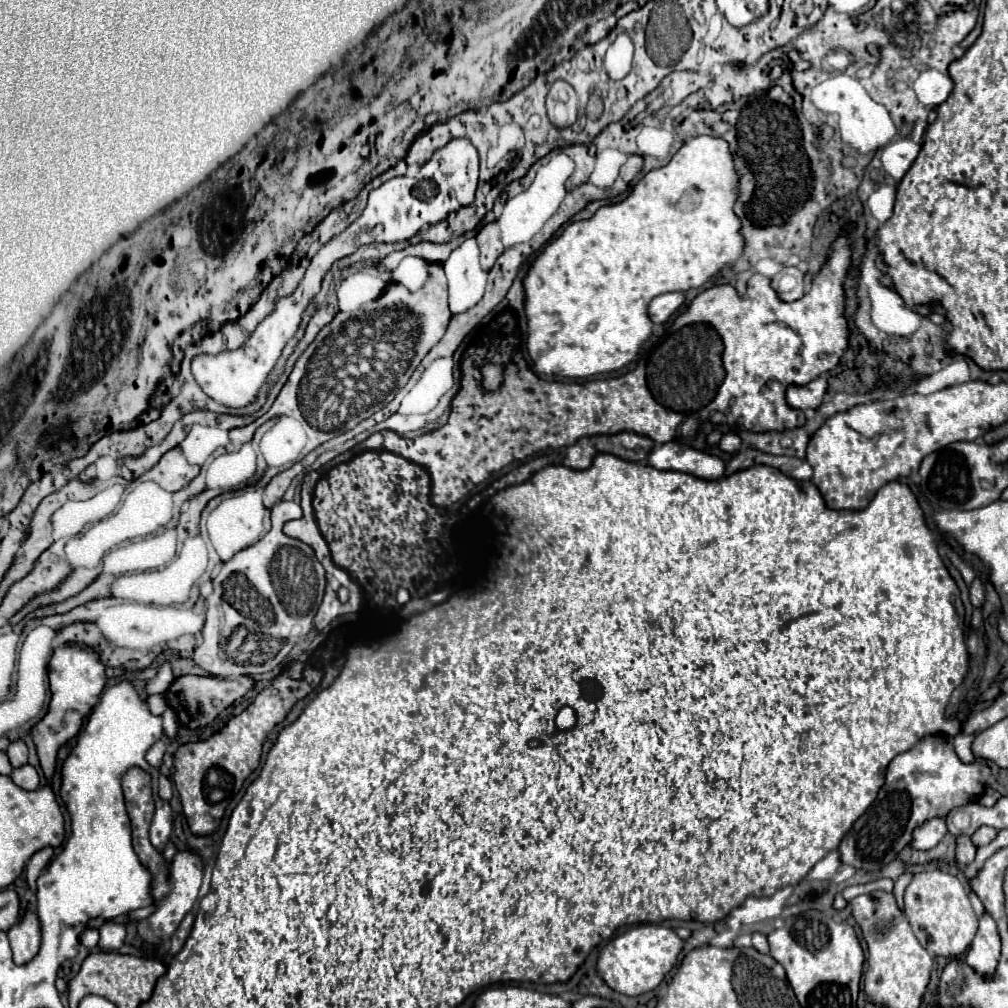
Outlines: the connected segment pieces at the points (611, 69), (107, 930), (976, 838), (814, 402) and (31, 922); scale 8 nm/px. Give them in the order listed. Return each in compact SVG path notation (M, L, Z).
M619 33L605 55L605 69L609 77L623 79L631 69L631 59L633 59L633 41L631 37L627 37L627 33Z
M105 923L101 929L101 939L99 939L99 949L103 951L117 951L121 945L123 945L123 939L125 939L125 925L123 923Z
M985 825L985 827L979 827L971 839L973 839L973 843L975 843L977 847L983 847L983 845L987 845L995 835L997 835L995 828Z
M817 377L807 385L791 385L787 389L787 403L793 409L807 409L807 407L815 409L821 405L825 391L827 391L827 381L823 377Z
M27 911L25 919L21 919L19 925L13 925L7 931L7 937L9 937L11 949L13 949L13 961L17 965L31 961L37 955L41 943L40 924L35 913Z

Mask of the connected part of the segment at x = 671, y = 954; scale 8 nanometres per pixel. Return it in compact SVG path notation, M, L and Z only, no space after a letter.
M653 923L635 925L625 933L613 937L601 949L597 959L597 973L611 989L623 995L641 995L655 989L663 981L663 977L673 969L673 965L677 963L677 955L681 953L681 947L683 941L677 937L673 929Z

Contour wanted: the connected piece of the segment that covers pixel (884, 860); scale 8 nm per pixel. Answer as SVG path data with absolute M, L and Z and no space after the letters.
M923 737L913 749L897 755L889 763L885 785L881 787L875 803L855 821L839 845L841 863L853 865L859 871L879 873L881 867L891 863L897 853L909 845L911 831L923 821L945 817L953 807L979 801L989 777L991 769L987 765L959 761L949 737Z

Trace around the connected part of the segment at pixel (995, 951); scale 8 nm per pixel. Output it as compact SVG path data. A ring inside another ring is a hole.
M985 911L979 919L979 931L965 955L965 961L971 967L975 967L977 973L991 975L999 961L999 949L1001 949L1001 941L999 941L999 933L997 933L997 923Z

